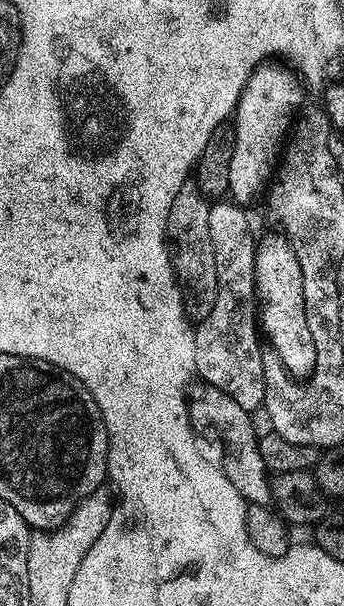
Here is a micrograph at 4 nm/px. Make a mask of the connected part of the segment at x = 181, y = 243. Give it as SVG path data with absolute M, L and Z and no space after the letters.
M188 183L177 191L173 199L173 207L169 207L167 220L167 251L171 255L171 265L175 269L175 280L183 290L183 306L192 322L198 323L213 311L213 303L217 303L217 263L213 251L213 239L209 235L209 211L211 205L208 198L194 183Z

